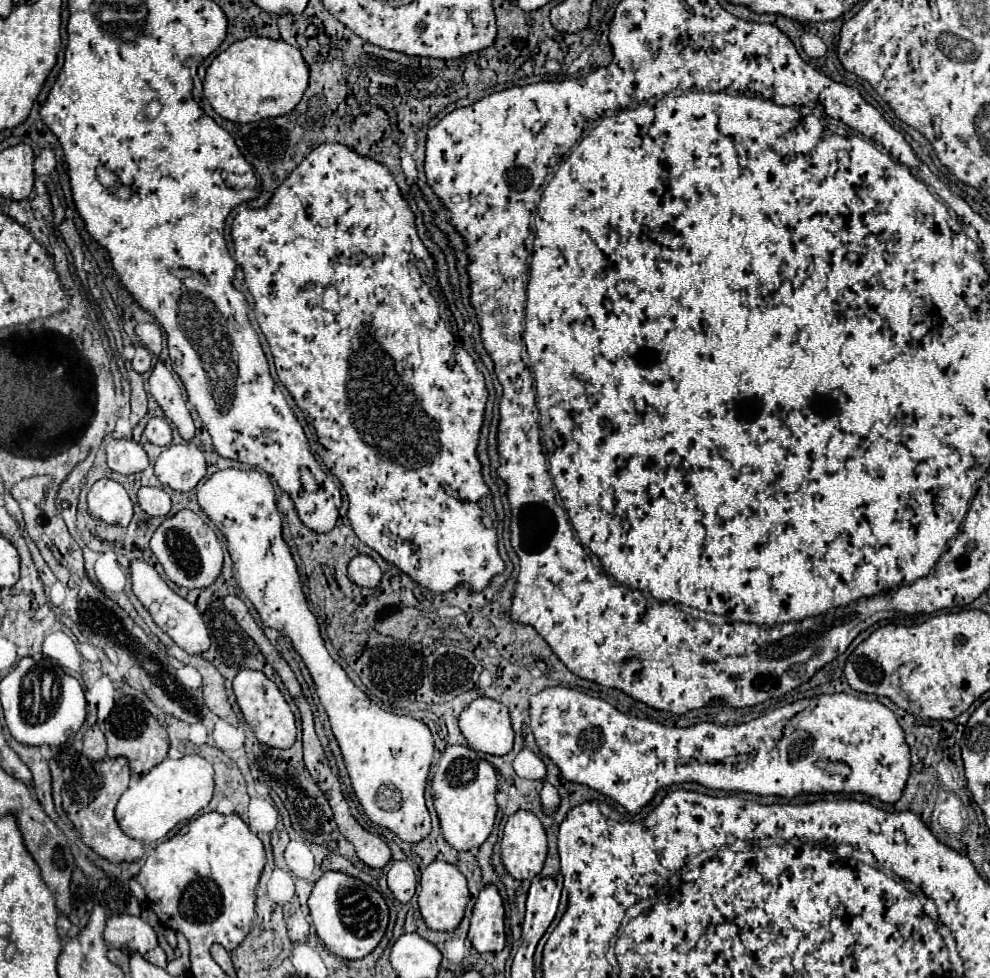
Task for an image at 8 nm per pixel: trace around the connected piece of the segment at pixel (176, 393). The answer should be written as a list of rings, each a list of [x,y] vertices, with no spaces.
[[[156,364],[150,374],[150,392],[156,398],[156,402],[162,406],[164,414],[176,424],[184,440],[190,440],[196,432],[194,422],[186,410],[186,404],[182,400],[182,390],[176,384],[172,372],[164,364]]]

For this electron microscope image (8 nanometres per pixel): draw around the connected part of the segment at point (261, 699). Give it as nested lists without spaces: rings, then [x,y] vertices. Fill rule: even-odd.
[[[240,670],[238,676],[234,678],[234,694],[236,694],[236,702],[242,710],[248,726],[252,728],[254,736],[258,738],[258,742],[268,744],[272,748],[290,748],[294,744],[294,740],[296,740],[294,712],[288,706],[288,702],[284,700],[278,686],[264,672]]]

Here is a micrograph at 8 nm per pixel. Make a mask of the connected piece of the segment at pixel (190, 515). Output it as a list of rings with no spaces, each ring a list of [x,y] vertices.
[[[180,510],[176,516],[166,518],[154,532],[150,548],[164,566],[168,578],[180,588],[206,588],[222,572],[222,546],[216,538],[216,532],[192,510]]]

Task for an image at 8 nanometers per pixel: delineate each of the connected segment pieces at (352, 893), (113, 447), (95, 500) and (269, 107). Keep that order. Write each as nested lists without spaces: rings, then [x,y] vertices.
[[[324,872],[308,898],[318,938],[342,960],[368,956],[382,940],[388,926],[388,906],[378,890],[344,872]]]
[[[110,440],[108,442],[108,466],[120,474],[136,474],[148,468],[148,456],[142,444],[132,440]]]
[[[102,478],[88,492],[90,514],[106,524],[128,526],[132,520],[132,500],[122,484]]]
[[[246,38],[218,54],[204,78],[204,96],[214,112],[234,124],[286,116],[308,88],[308,64],[302,52],[284,40]]]

